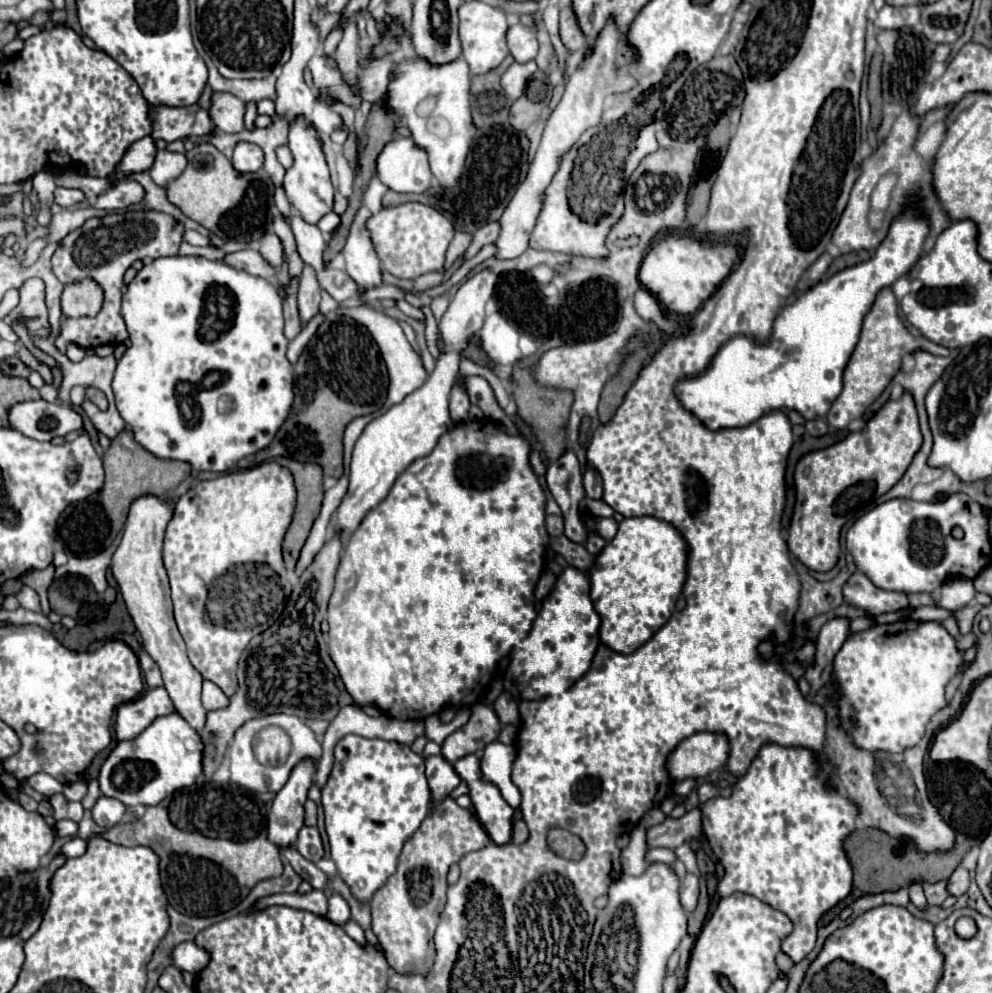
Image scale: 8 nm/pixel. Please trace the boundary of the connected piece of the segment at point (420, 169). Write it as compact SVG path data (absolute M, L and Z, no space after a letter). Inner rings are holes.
M398 138L384 146L378 156L376 176L394 192L426 192L432 182L428 156L420 148L414 148L414 142L410 138Z

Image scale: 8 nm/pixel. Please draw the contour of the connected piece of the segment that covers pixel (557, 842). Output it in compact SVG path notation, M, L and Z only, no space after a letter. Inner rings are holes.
M550 828L546 840L548 840L548 846L552 848L552 852L566 858L566 860L576 862L586 852L586 846L582 844L582 840L574 834L570 834L568 830L562 830L562 828Z

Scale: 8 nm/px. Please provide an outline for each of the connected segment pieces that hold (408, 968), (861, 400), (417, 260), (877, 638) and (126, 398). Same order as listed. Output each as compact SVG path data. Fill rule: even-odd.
M446 796L440 804L436 804L430 810L430 814L426 816L418 832L410 838L410 842L404 844L396 874L390 876L388 884L382 886L372 900L372 932L378 936L384 948L386 960L394 972L416 976L416 974L428 974L432 970L434 956L436 956L434 932L440 922L440 914L446 906L446 888L448 888L446 876L452 864L458 864L460 858L476 850L476 836L484 836L482 824L476 820L474 814L470 814L470 810L460 808L454 798Z
M882 288L870 308L870 312L864 318L862 324L862 334L856 344L856 350L844 370L844 388L840 396L834 400L832 408L826 414L826 422L834 428L846 428L850 420L860 418L866 408L882 394L882 390L888 386L892 376L900 370L902 356L908 352L914 352L914 348L926 348L926 352L934 352L936 356L948 356L948 348L934 344L932 340L926 338L916 338L912 336L902 320L898 318L898 302L892 294L890 288Z
M420 202L380 208L368 218L366 228L370 232L370 240L378 258L386 264L384 270L396 278L418 278L426 272L442 270L446 248L456 234L452 222L446 216Z
M942 622L876 624L850 634L834 656L832 678L836 690L828 694L828 702L838 710L856 748L900 754L914 748L922 740L930 718L946 708L944 690L952 676L962 672L962 666L966 666L964 650L956 646L956 638L948 634Z
M170 256L170 258L156 258L152 264L144 266L136 278L128 284L126 294L122 298L122 318L126 322L126 328L130 332L130 346L124 352L122 360L118 362L116 374L114 374L114 396L116 396L116 408L120 416L126 420L126 424L132 428L136 440L154 456L158 458L172 458L172 460L184 460L190 462L194 470L214 470L224 472L232 468L240 458L254 454L262 448L266 448L278 428L282 426L282 420L286 420L290 412L290 404L294 400L292 392L292 364L286 360L286 346L288 340L282 334L284 320L282 320L282 298L278 296L276 286L272 286L264 278L250 276L248 272L236 270L226 266L224 262L206 260L200 256ZM252 292L260 292L260 312L246 310L248 304L252 304Z

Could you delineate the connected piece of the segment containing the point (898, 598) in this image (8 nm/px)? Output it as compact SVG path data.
M856 572L844 584L844 600L858 608L864 608L870 616L882 612L894 612L908 608L908 598L902 592L890 592L874 586L866 574Z

